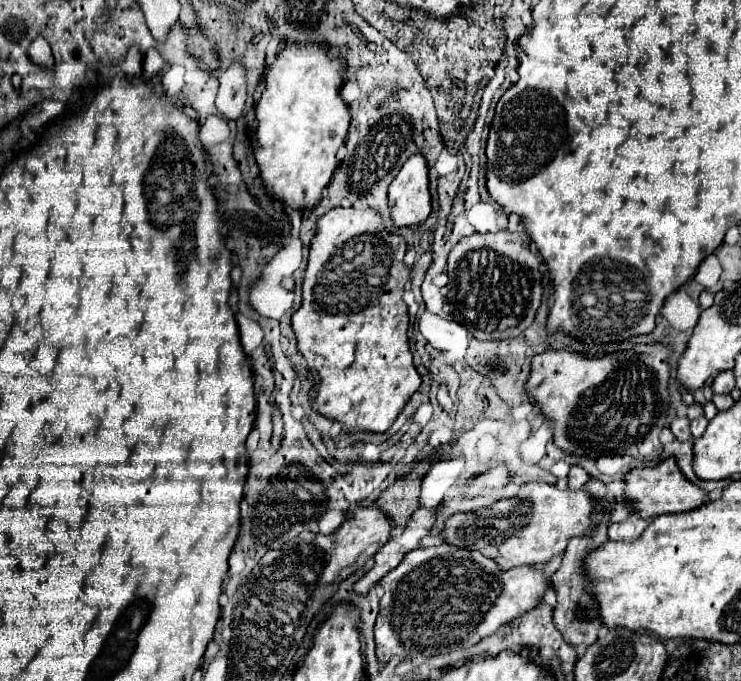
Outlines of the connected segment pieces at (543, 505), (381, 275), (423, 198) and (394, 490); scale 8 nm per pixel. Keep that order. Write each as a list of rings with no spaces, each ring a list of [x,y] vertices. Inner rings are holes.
[[[527,482],[511,498],[473,512],[459,512],[451,520],[445,520],[441,538],[445,544],[485,554],[501,570],[511,570],[525,564],[545,564],[555,554],[563,554],[569,538],[583,536],[589,530],[593,512],[595,502],[585,490],[573,492],[559,490],[547,482]]]
[[[333,208],[329,210],[325,216],[321,216],[317,220],[317,234],[311,240],[311,248],[309,248],[309,264],[305,270],[305,280],[303,280],[303,302],[301,308],[293,314],[291,318],[291,326],[297,338],[297,350],[301,352],[301,356],[305,358],[309,370],[313,372],[313,380],[315,380],[315,400],[313,400],[313,408],[331,420],[337,420],[343,424],[343,432],[345,434],[353,434],[353,432],[377,432],[383,434],[399,416],[399,412],[403,410],[403,406],[409,402],[409,398],[413,396],[413,392],[421,386],[421,376],[417,374],[415,366],[413,366],[413,356],[409,350],[409,340],[407,340],[407,326],[409,326],[409,316],[407,316],[407,306],[403,302],[403,292],[405,292],[405,282],[411,278],[409,270],[403,264],[403,256],[407,252],[407,244],[403,238],[387,234],[381,222],[379,212],[375,212],[373,208],[365,208],[365,210],[357,210],[357,208]]]
[[[413,154],[389,186],[389,208],[395,228],[413,228],[431,214],[427,162],[421,154]]]
[[[399,478],[379,494],[375,504],[393,526],[405,526],[411,514],[419,508],[419,488],[421,478]]]

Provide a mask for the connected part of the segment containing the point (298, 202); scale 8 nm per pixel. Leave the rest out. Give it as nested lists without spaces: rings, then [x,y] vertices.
[[[287,44],[277,56],[267,74],[267,86],[255,106],[257,118],[257,148],[253,158],[259,166],[259,176],[267,196],[279,200],[293,210],[313,210],[323,196],[323,188],[331,182],[337,168],[335,154],[345,142],[349,130],[349,108],[341,100],[339,90],[345,78],[345,62],[329,60],[327,52],[319,44]]]

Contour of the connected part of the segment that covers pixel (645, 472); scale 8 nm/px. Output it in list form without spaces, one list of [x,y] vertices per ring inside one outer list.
[[[673,458],[661,460],[657,466],[653,468],[635,468],[629,470],[625,474],[625,492],[621,496],[623,502],[631,504],[635,514],[639,514],[639,518],[649,520],[661,514],[677,514],[677,512],[687,512],[693,508],[699,508],[705,502],[705,494],[703,490],[699,490],[697,486],[693,486],[679,470],[679,466],[675,464]]]

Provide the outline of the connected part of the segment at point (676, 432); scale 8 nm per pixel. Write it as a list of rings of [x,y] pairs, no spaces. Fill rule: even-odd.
[[[675,418],[675,420],[671,422],[669,430],[673,432],[673,436],[675,436],[679,442],[687,442],[687,440],[691,440],[689,420],[687,420],[687,418]]]

